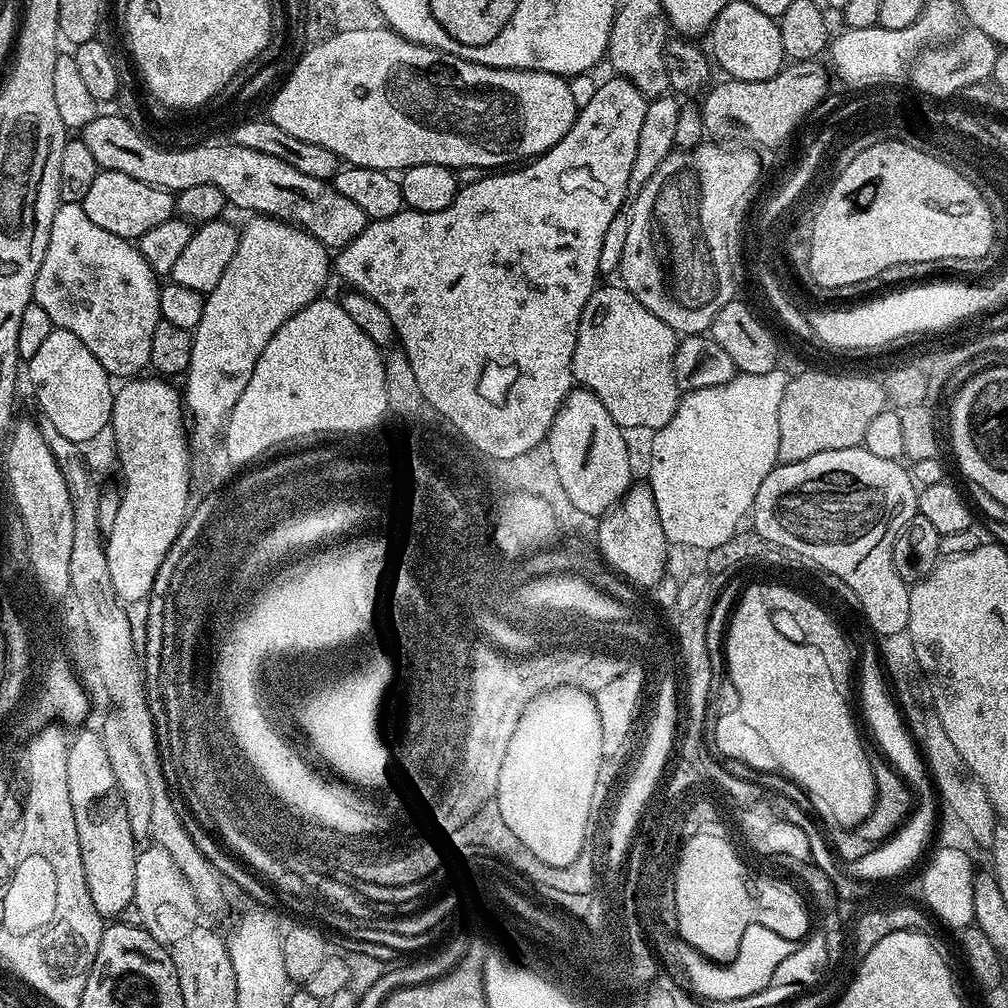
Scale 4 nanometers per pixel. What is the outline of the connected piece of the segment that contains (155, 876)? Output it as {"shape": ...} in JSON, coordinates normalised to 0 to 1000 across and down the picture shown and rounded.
{"shape":[[[149,837],[136,846],[134,855],[134,891],[137,913],[154,933],[164,938],[177,936],[197,916],[198,900],[192,891],[191,881],[184,875],[183,868],[163,840]]]}

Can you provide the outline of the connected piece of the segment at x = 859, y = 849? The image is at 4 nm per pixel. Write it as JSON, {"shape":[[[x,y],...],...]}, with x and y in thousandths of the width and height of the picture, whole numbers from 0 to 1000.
{"shape":[[[869,740],[860,743],[863,764],[867,768],[867,780],[869,781],[869,795],[863,804],[863,808],[850,817],[848,821],[833,821],[830,824],[827,845],[834,854],[842,855],[862,847],[873,837],[879,836],[896,819],[897,814],[904,809],[907,801],[907,786],[893,767],[886,762],[880,751]]]}

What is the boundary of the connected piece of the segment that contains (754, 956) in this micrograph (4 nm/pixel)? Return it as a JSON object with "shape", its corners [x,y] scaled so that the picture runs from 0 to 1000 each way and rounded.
{"shape":[[[746,914],[738,918],[738,924],[734,925],[732,933],[736,940],[742,940],[742,954],[740,954],[742,960],[738,962],[718,962],[718,952],[714,952],[714,948],[698,944],[698,940],[694,940],[694,937],[687,937],[683,929],[679,929],[677,933],[663,933],[663,937],[659,937],[654,947],[664,957],[667,955],[669,959],[679,963],[680,970],[687,975],[686,983],[691,989],[699,988],[702,992],[738,992],[741,988],[756,983],[757,980],[759,983],[766,975],[766,967],[772,961],[772,956],[792,942],[798,933],[797,928],[780,927],[771,920],[754,918],[753,915]]]}

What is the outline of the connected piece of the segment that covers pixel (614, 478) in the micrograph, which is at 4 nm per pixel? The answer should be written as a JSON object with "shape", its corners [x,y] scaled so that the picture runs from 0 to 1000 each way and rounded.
{"shape":[[[568,384],[546,423],[543,440],[549,447],[551,465],[563,493],[578,509],[598,513],[627,483],[627,452],[619,433],[620,426],[605,415],[605,407],[588,389]]]}

